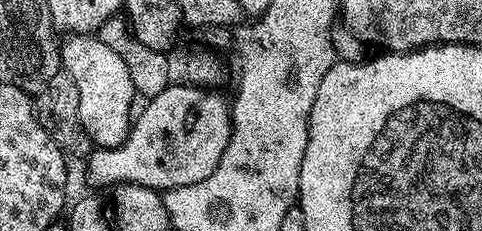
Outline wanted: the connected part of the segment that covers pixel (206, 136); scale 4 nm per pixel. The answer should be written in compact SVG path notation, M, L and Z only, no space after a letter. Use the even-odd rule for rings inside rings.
M187 82L175 85L169 85L165 91L155 95L153 99L147 100L143 105L144 108L139 108L138 114L135 116L130 133L126 137L126 141L121 147L114 147L111 149L96 149L92 154L87 156L86 163L88 163L88 175L92 179L105 179L108 185L115 185L117 183L137 183L143 187L154 187L157 191L163 193L165 191L173 190L181 181L191 181L197 183L206 177L210 177L210 173L214 173L214 169L218 169L218 161L222 161L222 153L226 153L226 145L232 136L232 113L230 110L229 100L223 99L220 95L211 95L213 93L207 86L189 85Z

